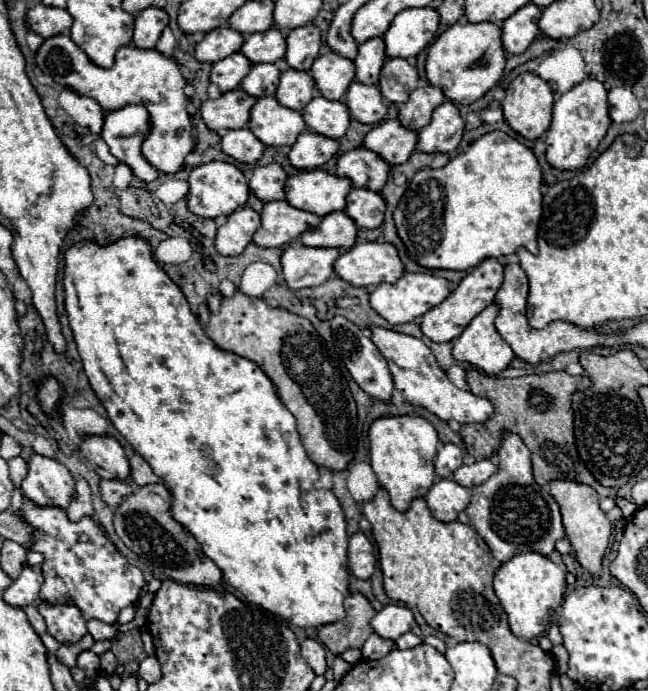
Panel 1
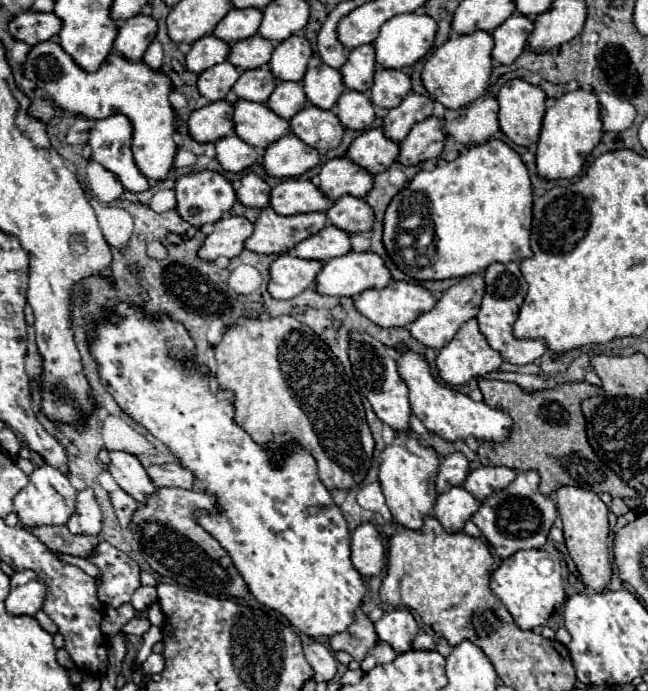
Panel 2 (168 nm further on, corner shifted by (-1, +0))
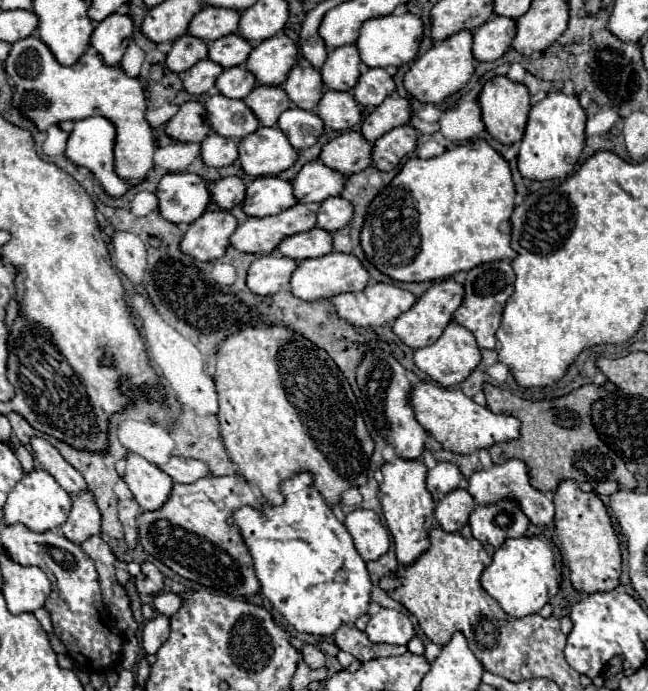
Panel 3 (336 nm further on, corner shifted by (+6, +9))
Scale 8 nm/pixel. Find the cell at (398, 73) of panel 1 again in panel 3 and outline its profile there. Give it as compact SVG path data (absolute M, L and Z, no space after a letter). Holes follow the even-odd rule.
M366 69L354 85L354 99L364 107L378 107L394 91L394 79L386 69Z

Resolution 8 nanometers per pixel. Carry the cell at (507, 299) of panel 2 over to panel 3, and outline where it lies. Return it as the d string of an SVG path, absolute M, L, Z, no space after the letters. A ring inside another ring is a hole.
M494 261L486 263L480 267L474 267L466 273L464 281L464 301L462 305L454 311L452 319L466 327L474 337L480 349L494 349L496 347L496 329L500 327L502 319L502 309L506 305L506 299L514 291L514 271L510 267L510 261Z

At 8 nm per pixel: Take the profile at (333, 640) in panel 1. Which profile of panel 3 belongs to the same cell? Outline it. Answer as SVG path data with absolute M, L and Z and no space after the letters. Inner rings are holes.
M342 625L336 633L334 633L334 641L340 647L340 651L346 651L350 655L354 655L360 663L366 663L370 659L378 659L378 657L390 657L390 655L402 655L408 649L400 647L400 645L378 645L372 643L366 633L358 631L354 625Z

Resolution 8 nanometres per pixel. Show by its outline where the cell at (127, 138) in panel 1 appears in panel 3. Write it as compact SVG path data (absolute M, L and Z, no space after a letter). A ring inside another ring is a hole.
M88 117L82 121L76 121L70 137L68 137L68 145L66 145L66 157L76 163L78 167L86 167L96 181L102 185L102 189L110 195L110 197L122 197L128 191L128 181L120 179L114 171L114 139L116 139L116 129L114 125L104 119L104 117Z

